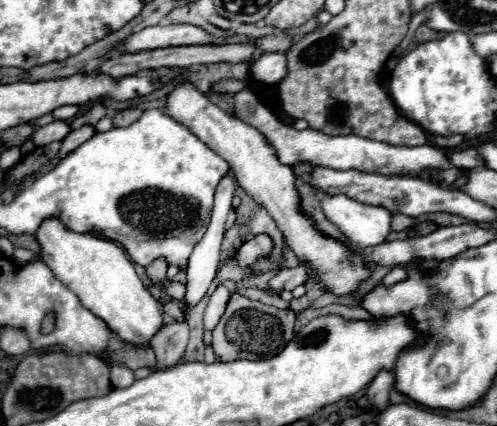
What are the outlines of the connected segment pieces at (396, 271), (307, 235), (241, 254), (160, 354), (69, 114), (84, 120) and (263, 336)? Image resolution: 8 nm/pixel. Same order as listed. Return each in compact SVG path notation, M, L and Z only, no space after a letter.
M396 266L396 268L392 268L386 276L384 276L384 284L386 286L392 286L392 284L398 284L398 282L402 282L402 280L408 280L408 268L406 266Z
M188 80L178 82L174 90L168 94L166 114L172 116L176 122L184 124L194 136L198 136L204 144L208 144L208 148L212 148L218 156L222 156L228 162L240 186L260 206L264 206L270 212L270 216L276 220L278 228L286 236L290 248L296 252L300 260L308 260L308 264L316 268L316 280L324 282L328 290L332 290L334 294L352 292L358 286L358 282L368 276L368 268L362 264L358 252L352 246L344 246L334 238L322 236L314 230L312 220L300 214L300 198L294 186L294 174L290 166L284 166L276 160L274 148L264 140L264 136L256 128L220 110L216 104L208 100L206 94L202 94Z
M260 234L248 242L244 242L240 246L240 250L236 252L236 258L244 264L244 266L252 266L258 258L264 258L272 252L272 240L266 234Z
M172 322L168 324L158 336L152 340L152 348L158 358L160 368L170 368L174 366L186 348L188 342L188 324L184 322Z
M58 106L52 110L52 116L56 120L72 120L78 112L78 106Z
M96 102L88 112L84 112L82 116L76 116L72 122L70 122L70 128L80 128L82 124L96 124L102 116L106 116L106 106L102 102Z
M232 294L226 312L212 330L214 354L220 362L232 362L238 358L246 360L272 358L284 348L284 344L288 344L294 338L294 320L296 314L292 310L280 310L274 306L266 306L262 302L248 300L240 294Z

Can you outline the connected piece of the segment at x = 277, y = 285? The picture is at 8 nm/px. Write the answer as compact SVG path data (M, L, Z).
M298 264L296 268L280 270L278 276L268 284L270 292L280 292L280 290L294 290L298 284L306 282L312 278L312 270L308 264Z

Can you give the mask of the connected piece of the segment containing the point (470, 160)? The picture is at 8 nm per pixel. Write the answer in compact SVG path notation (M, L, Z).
M460 148L460 150L450 150L448 156L454 166L458 168L478 168L480 166L480 156L476 156L474 148Z

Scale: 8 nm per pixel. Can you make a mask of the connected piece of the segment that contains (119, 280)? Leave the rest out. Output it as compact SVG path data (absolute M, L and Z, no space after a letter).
M44 220L36 232L36 238L42 246L42 262L48 264L54 276L78 296L84 308L88 308L96 318L104 320L122 342L146 346L156 332L162 330L164 318L158 302L144 288L134 264L126 258L124 250L116 242L92 234L68 232L60 220Z

